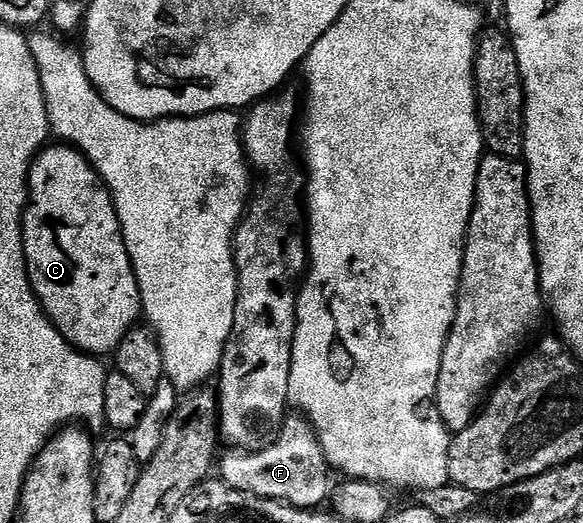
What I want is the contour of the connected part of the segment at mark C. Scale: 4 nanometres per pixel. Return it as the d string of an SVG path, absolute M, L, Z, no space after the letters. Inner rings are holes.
M49 144L38 153L33 159L29 168L29 200L25 208L25 217L21 223L21 235L23 236L23 248L25 249L25 263L29 273L29 283L41 301L41 306L45 310L46 316L55 324L55 328L62 334L67 341L72 342L79 350L84 350L90 356L102 356L101 354L112 355L116 351L129 330L138 325L142 317L141 308L141 289L135 280L135 272L131 260L127 256L127 248L123 240L123 232L119 224L117 209L113 203L113 197L105 186L105 182L97 174L97 169L85 159L80 150L69 144Z

